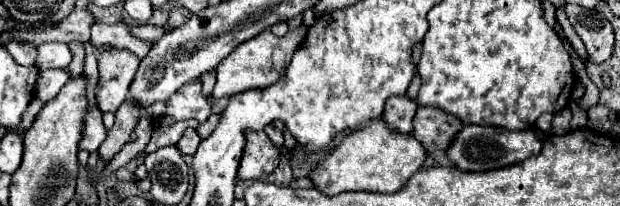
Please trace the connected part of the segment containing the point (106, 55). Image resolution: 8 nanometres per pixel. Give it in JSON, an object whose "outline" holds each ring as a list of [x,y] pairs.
{"outline":[[[106,49],[98,59],[100,83],[96,89],[96,103],[102,113],[114,113],[126,101],[128,87],[136,75],[138,59],[130,51]]]}

